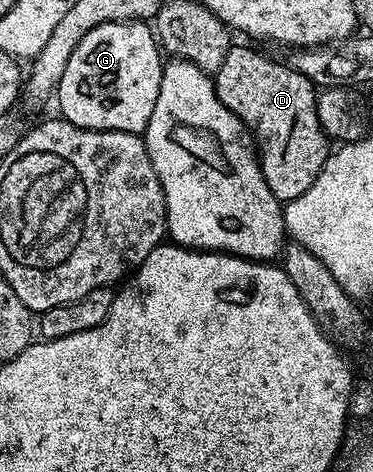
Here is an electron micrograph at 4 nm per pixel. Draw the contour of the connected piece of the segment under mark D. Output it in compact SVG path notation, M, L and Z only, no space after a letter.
M238 46L230 47L220 70L213 73L212 79L220 102L224 102L224 106L228 106L228 110L239 116L250 129L262 162L262 172L272 194L276 194L276 198L283 202L300 198L300 194L304 194L304 190L308 190L308 186L316 182L324 162L332 151L332 141L320 126L318 92L314 83L304 78L304 74L292 70L289 63L282 61L281 64L280 61L269 60L250 48Z

